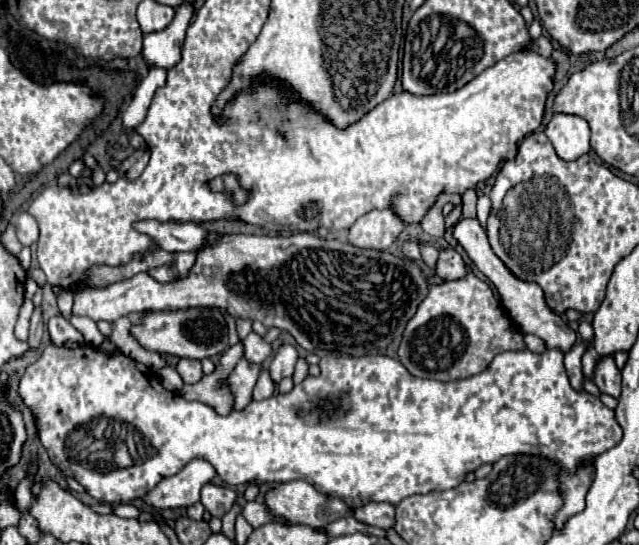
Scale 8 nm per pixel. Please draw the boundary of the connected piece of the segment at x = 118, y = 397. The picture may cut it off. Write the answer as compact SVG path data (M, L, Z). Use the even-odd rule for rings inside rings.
M49 344L37 362L25 370L19 382L19 394L39 420L39 440L51 462L59 466L65 476L75 478L89 496L111 506L143 498L163 478L175 476L193 458L207 460L229 486L305 480L315 486L317 492L337 496L345 500L349 508L361 508L367 500L399 504L411 494L451 490L481 464L495 464L501 456L527 454L543 456L559 466L563 506L555 512L553 524L555 528L563 528L573 514L585 508L585 494L595 476L595 458L623 438L623 430L611 408L597 396L571 388L561 350L545 350L541 354L529 350L501 352L481 374L455 382L411 376L399 360L381 354L359 358L325 356L319 368L319 376L307 376L287 394L251 402L243 412L221 416L209 404L189 402L183 400L181 394L165 390L147 366L139 366L139 362L129 356L105 356L93 346L69 350ZM345 396L347 410L337 408L331 412L331 404L341 402ZM109 424L119 426L109 432ZM77 426L79 440L69 440Z

